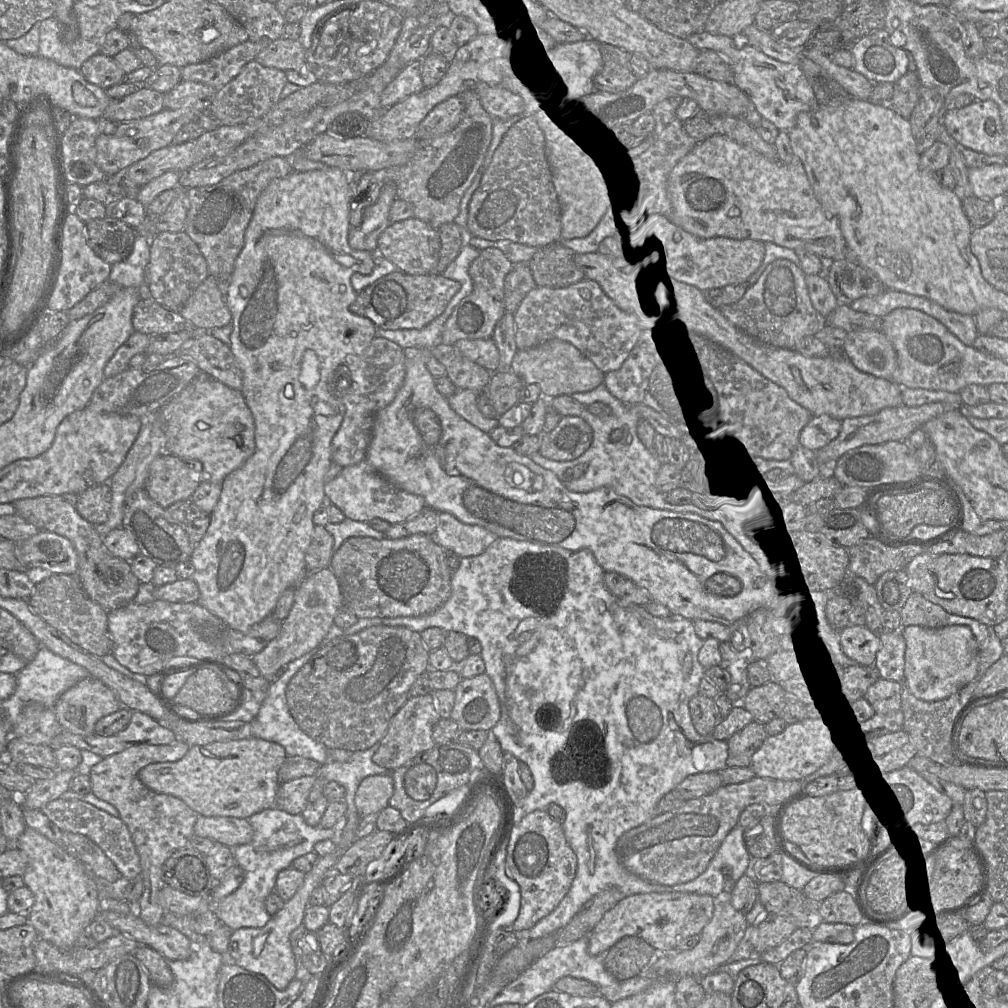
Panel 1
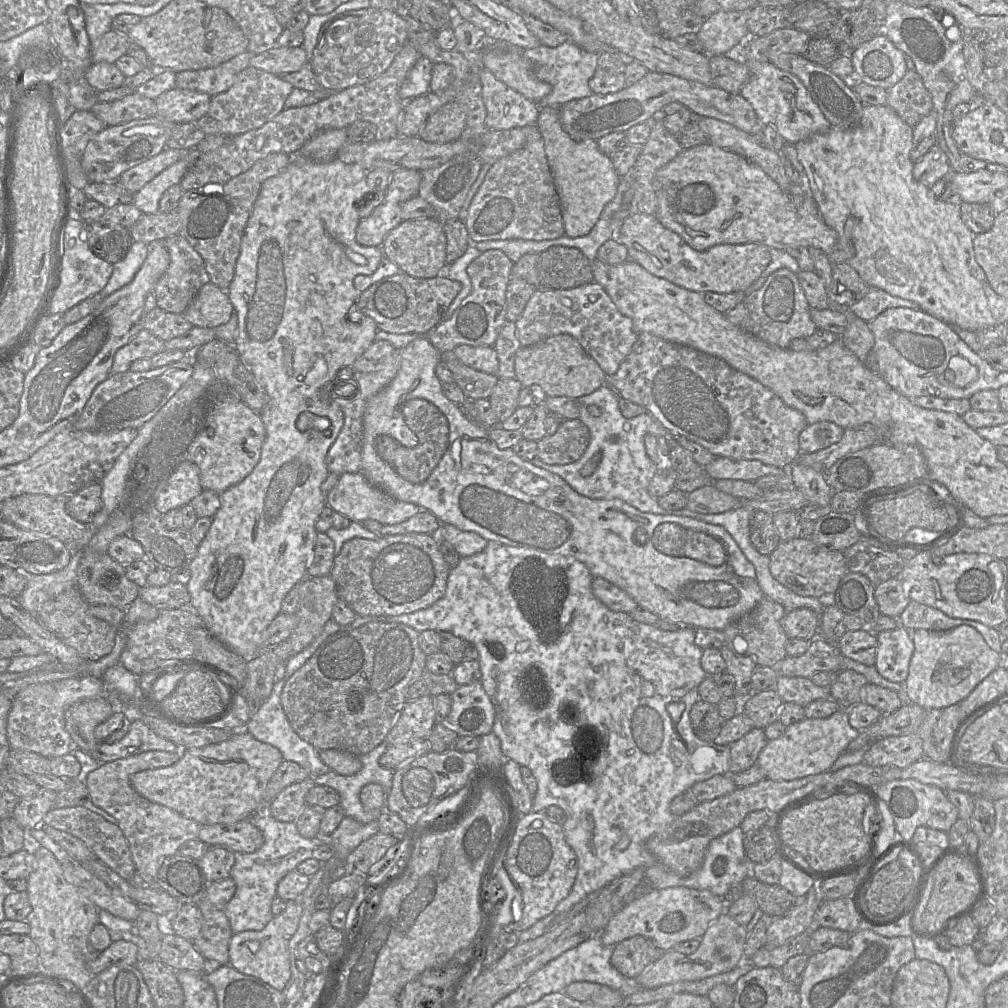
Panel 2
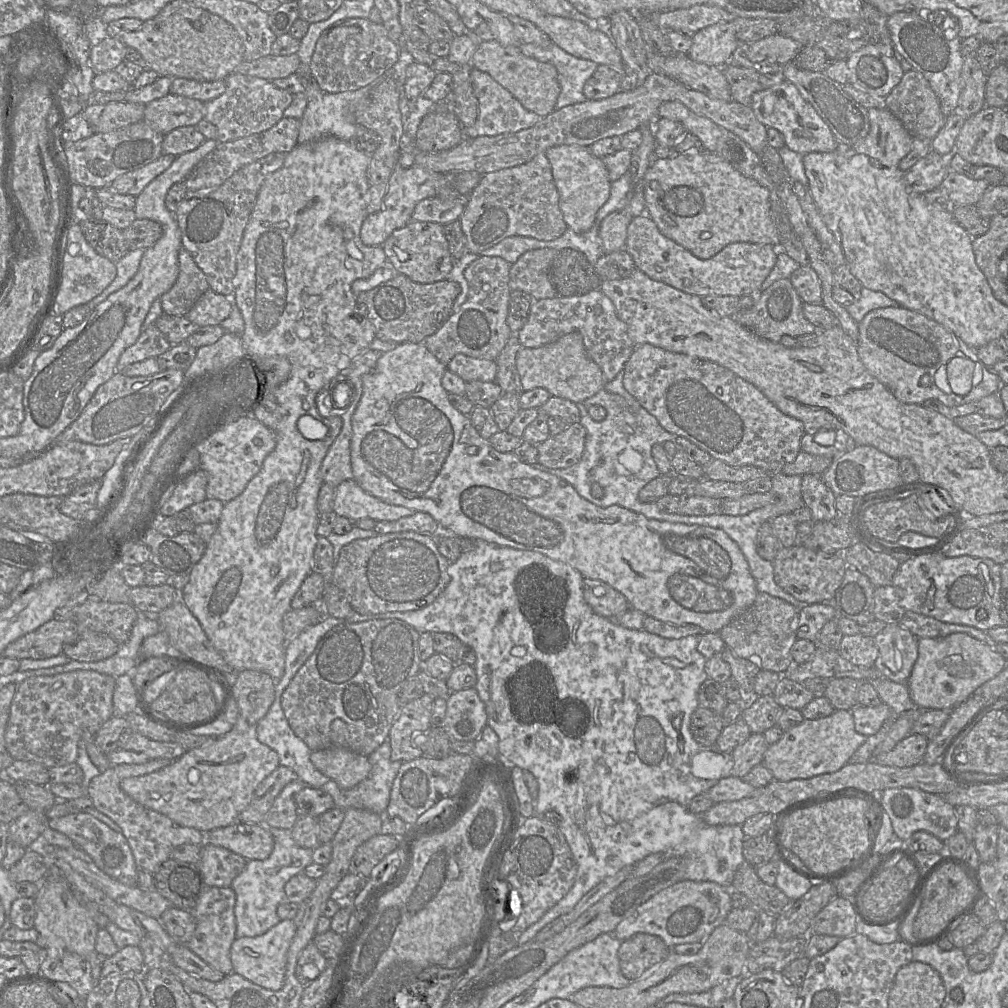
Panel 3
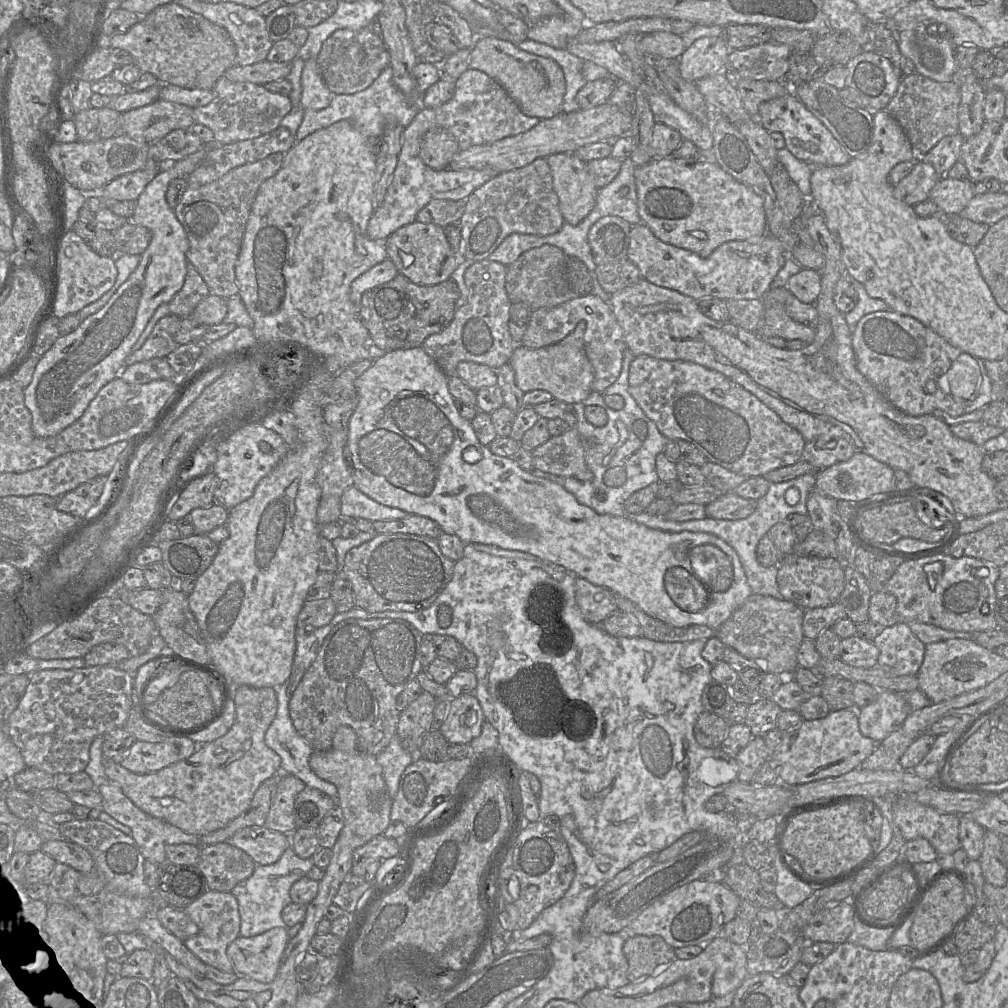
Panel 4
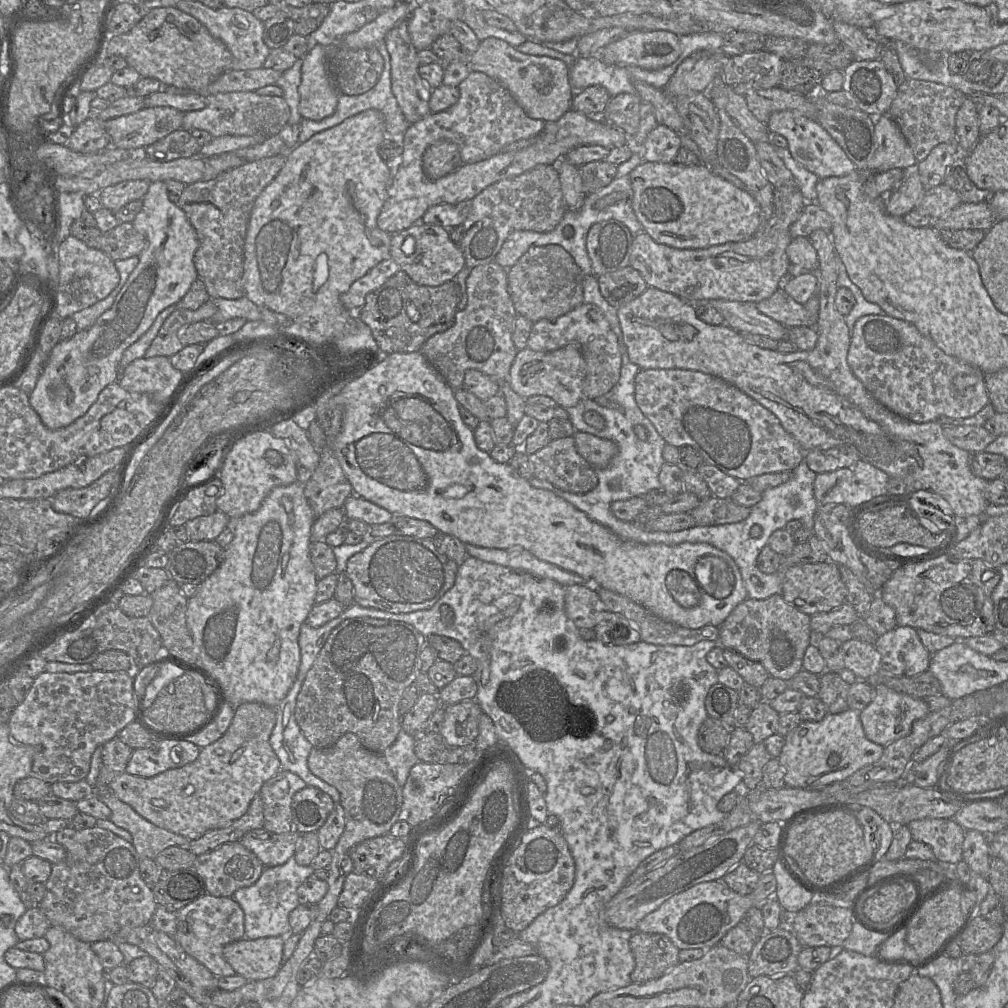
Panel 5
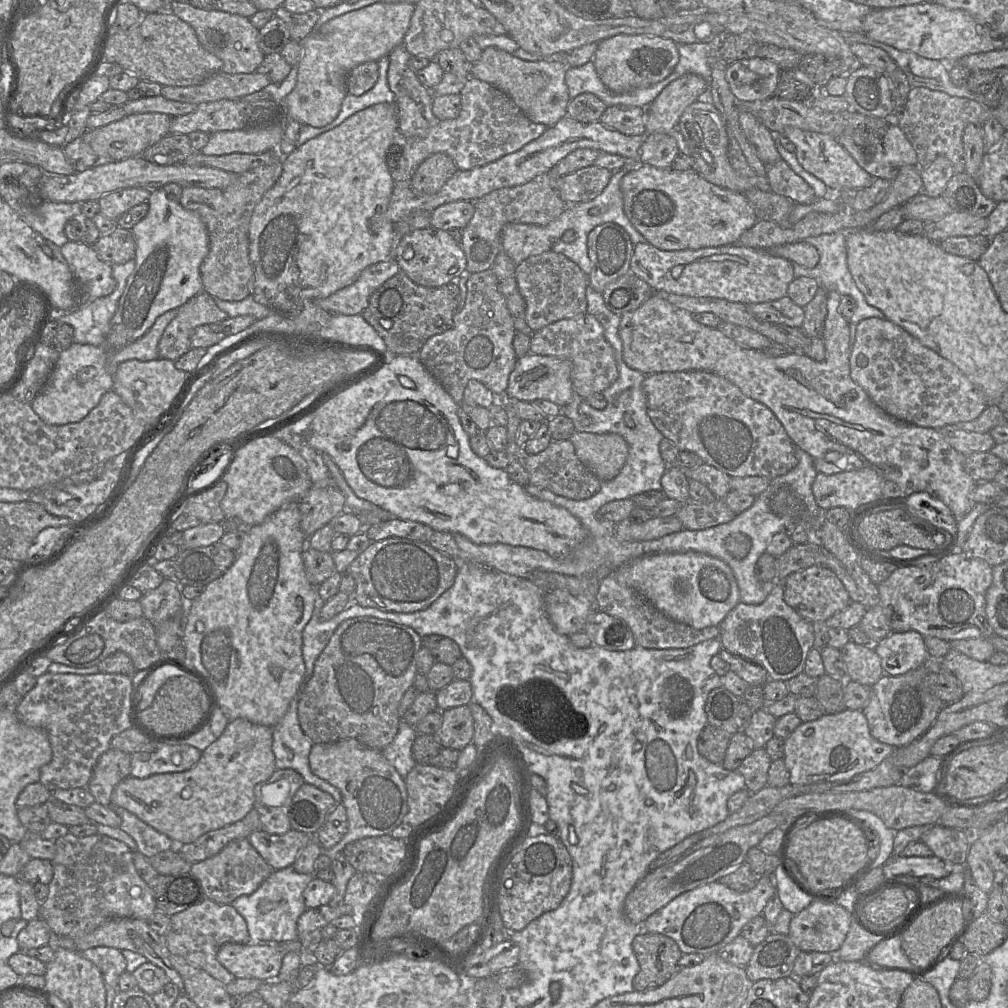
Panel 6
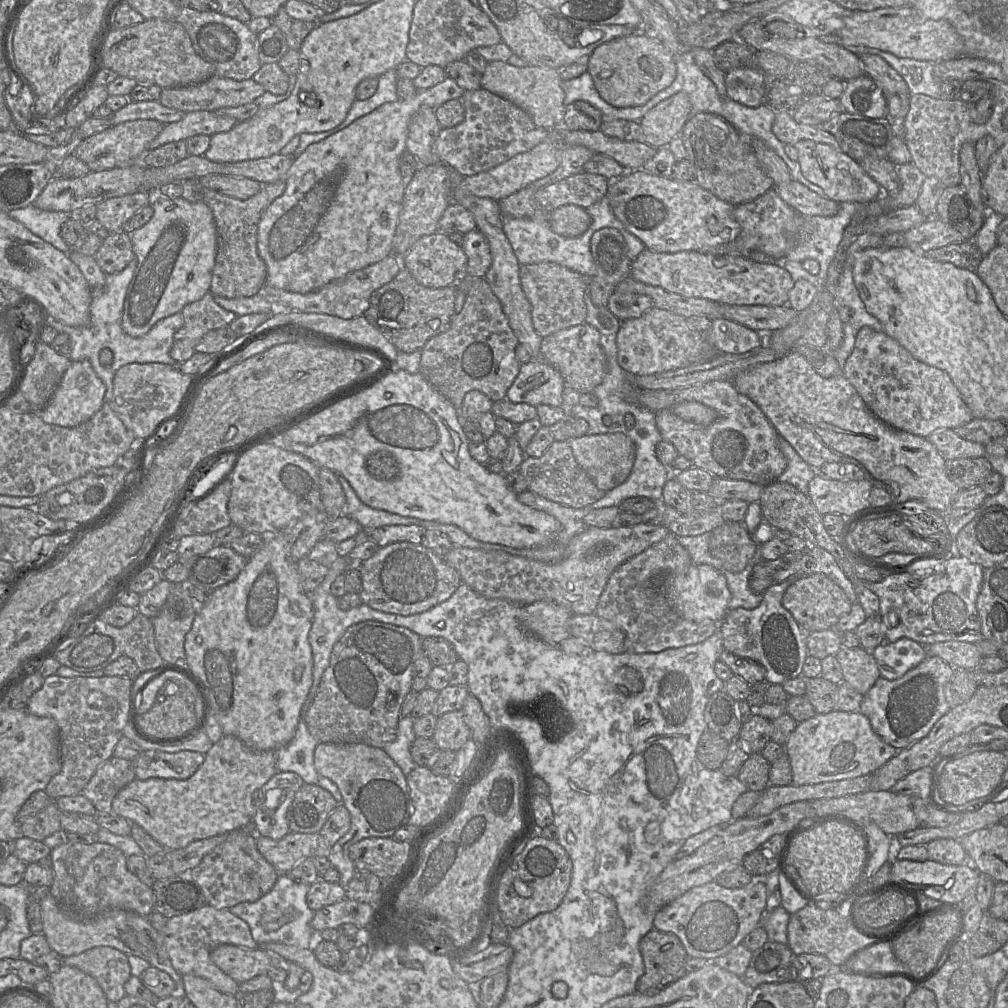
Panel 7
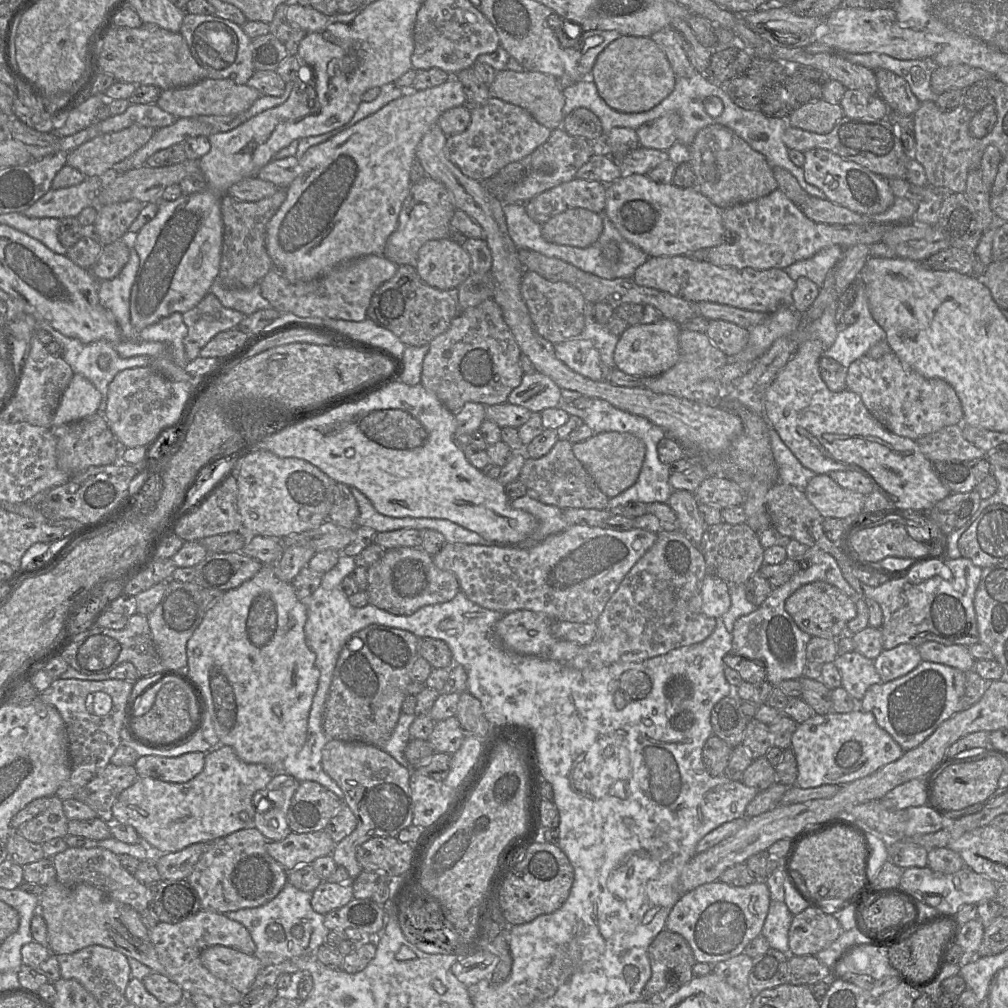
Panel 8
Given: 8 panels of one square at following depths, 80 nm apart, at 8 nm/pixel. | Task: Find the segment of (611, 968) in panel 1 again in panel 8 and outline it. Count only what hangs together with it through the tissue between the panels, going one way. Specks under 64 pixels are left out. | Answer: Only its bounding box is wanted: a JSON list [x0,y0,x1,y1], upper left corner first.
[642,930,697,1002]

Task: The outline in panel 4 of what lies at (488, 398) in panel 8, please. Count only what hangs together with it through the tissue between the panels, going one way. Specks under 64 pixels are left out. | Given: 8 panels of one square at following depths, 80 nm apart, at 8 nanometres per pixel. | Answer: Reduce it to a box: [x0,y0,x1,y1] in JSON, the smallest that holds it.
[422,259,515,377]

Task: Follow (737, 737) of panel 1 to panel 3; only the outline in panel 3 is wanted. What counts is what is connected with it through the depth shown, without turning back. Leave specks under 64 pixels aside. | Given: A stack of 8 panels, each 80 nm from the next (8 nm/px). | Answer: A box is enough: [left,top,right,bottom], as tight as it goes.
[732,734,768,778]

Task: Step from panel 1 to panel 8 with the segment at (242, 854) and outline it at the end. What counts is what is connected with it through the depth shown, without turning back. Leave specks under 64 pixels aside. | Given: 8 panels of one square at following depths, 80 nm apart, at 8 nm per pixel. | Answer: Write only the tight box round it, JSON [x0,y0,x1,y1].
[224,883,330,967]

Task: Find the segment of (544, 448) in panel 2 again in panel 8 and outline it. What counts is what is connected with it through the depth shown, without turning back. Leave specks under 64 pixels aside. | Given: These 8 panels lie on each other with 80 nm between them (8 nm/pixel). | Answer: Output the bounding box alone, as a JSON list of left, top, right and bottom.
[519,440,609,509]

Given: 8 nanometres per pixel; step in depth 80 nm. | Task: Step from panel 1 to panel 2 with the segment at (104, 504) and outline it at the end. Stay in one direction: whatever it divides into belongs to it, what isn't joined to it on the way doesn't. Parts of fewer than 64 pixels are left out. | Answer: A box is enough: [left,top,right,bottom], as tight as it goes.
[67,482,102,523]

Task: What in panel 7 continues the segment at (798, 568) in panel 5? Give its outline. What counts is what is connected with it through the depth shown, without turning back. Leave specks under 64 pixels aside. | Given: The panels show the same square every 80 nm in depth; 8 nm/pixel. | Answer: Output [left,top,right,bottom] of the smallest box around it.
[782,573,852,632]

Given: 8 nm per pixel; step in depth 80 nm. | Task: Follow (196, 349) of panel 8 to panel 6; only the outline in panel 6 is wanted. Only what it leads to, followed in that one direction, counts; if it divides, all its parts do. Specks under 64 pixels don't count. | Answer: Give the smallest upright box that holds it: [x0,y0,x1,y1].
[158,291,227,360]

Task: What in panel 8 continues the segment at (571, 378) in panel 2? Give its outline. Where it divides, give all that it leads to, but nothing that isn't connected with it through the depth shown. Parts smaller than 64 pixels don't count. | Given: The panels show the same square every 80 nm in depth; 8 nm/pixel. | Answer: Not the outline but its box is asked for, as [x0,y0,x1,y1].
[508,371,561,413]

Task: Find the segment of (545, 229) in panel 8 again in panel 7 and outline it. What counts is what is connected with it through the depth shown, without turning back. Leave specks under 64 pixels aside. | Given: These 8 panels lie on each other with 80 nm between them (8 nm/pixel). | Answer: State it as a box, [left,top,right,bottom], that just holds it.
[549,205,592,238]

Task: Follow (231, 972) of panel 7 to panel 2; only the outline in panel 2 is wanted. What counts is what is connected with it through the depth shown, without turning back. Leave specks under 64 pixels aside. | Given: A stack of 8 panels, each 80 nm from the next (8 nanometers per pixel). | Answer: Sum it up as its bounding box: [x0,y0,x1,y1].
[229,901,303,991]

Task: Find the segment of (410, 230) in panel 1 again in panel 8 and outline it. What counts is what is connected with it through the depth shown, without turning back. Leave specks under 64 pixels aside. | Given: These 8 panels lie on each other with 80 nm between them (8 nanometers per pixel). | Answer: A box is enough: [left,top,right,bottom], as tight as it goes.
[415,238,472,290]

